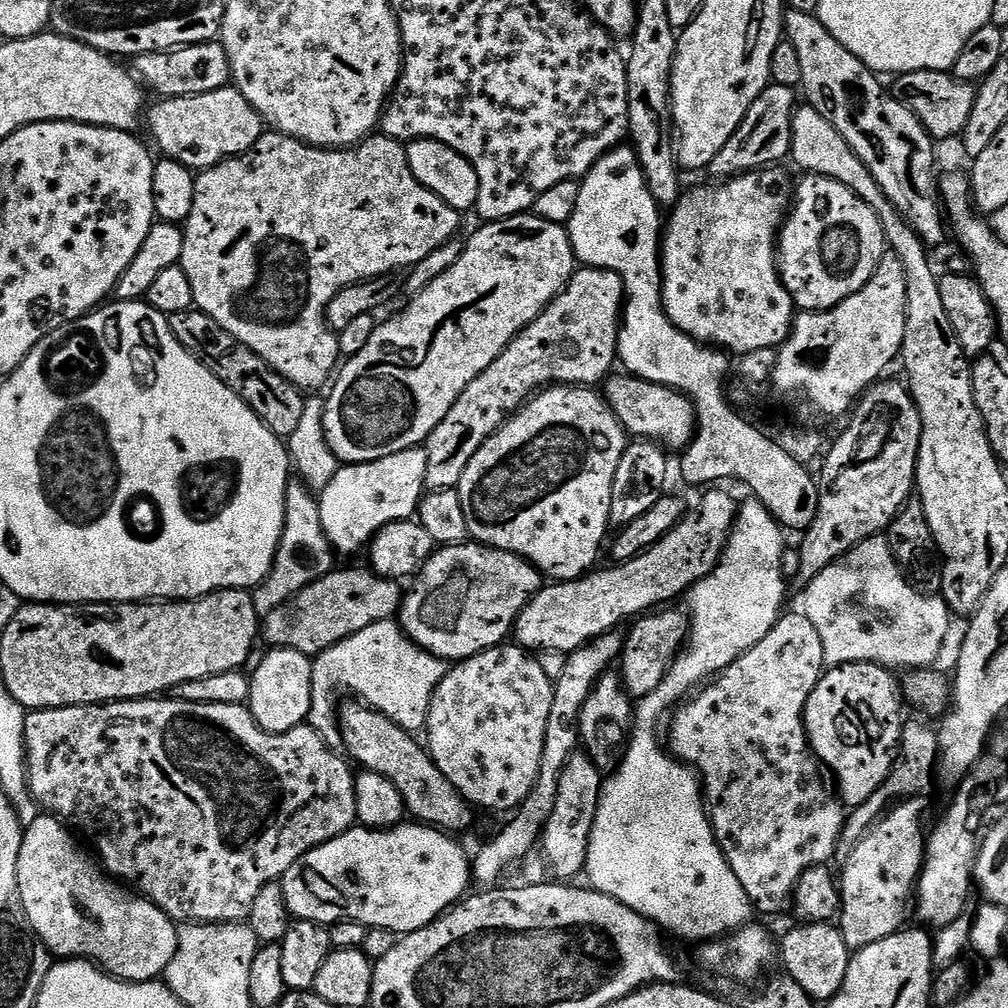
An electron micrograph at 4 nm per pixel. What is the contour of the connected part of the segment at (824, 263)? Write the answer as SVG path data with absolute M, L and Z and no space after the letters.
M804 174L799 178L800 185L797 188L795 185L794 201L780 232L780 280L792 295L792 303L797 309L805 312L825 312L826 309L850 298L850 294L862 290L862 286L870 282L878 262L886 251L886 241L874 210L869 204L862 202L862 198L854 194L854 190L842 186L842 182L834 182L834 178L825 176Z

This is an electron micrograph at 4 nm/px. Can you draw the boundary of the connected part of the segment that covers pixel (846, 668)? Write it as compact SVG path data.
M837 664L825 671L806 702L804 729L808 731L808 742L817 761L823 762L826 768L828 763L829 770L836 775L838 795L849 809L862 806L874 790L883 786L898 759L906 723L906 700L900 697L901 681L899 684L892 676L895 675L882 664Z

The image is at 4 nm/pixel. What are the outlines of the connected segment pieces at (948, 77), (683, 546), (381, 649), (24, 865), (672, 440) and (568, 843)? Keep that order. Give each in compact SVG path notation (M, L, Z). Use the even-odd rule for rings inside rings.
M914 70L913 72L901 72L895 77L896 80L890 92L895 98L918 118L931 134L933 141L948 140L963 133L966 122L969 121L970 113L974 110L976 101L976 84L967 84L964 80L958 80L951 71L939 72L938 70Z
M709 487L705 491L708 493L697 502L693 512L692 509L685 511L684 517L657 544L652 544L645 551L635 553L628 558L632 560L626 561L621 568L604 568L601 572L593 570L578 580L552 582L549 583L549 588L548 585L541 587L516 617L515 643L525 650L535 650L537 653L554 650L567 654L578 650L583 644L589 644L597 636L619 629L621 627L619 624L627 616L639 617L657 606L667 605L672 602L667 600L672 600L675 596L683 597L697 582L716 569L721 556L724 555L724 548L728 545L728 535L732 533L732 526L736 523L738 500L720 488L723 487Z
M395 619L374 622L366 626L366 630L350 634L312 660L312 697L306 723L330 746L339 745L336 695L348 692L344 694L351 694L369 708L377 708L407 732L423 733L428 723L432 695L448 669L449 665L440 657L415 644Z
M51 814L37 815L25 827L22 854L18 854L18 890L22 894L22 906L26 906L30 926L34 926L38 938L53 957L87 960L103 968L109 976L135 984L163 977L174 958L174 950L178 950L180 934L177 921L171 920L145 896L129 890L109 876L91 855L88 857L80 849L79 842L69 825Z
M609 375L602 392L629 437L651 440L668 450L683 450L691 444L696 434L696 407L689 397L664 384L641 380L639 376L616 375Z
M576 751L562 770L558 782L558 794L554 798L554 810L550 810L550 818L544 823L542 833L544 860L548 863L549 870L556 875L553 877L561 881L571 881L573 879L571 876L576 876L579 872L581 875L585 871L590 834L600 805L601 787L602 772L595 759L583 751Z

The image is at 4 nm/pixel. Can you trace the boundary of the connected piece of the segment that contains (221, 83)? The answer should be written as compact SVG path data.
M219 42L190 44L183 48L174 48L171 52L151 52L145 56L135 57L134 64L135 75L149 89L152 87L160 98L206 94L229 87L232 78L230 58L223 44Z

